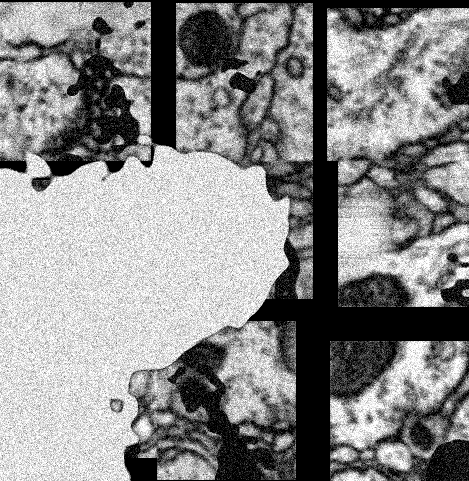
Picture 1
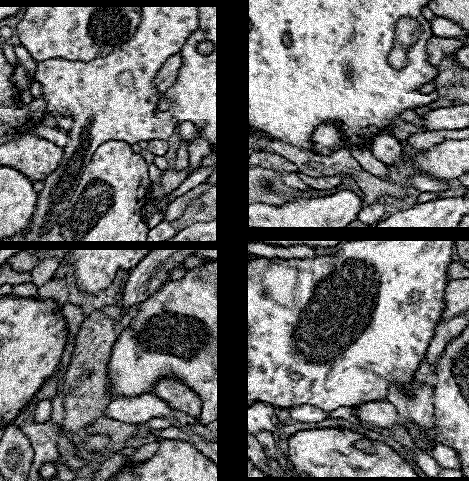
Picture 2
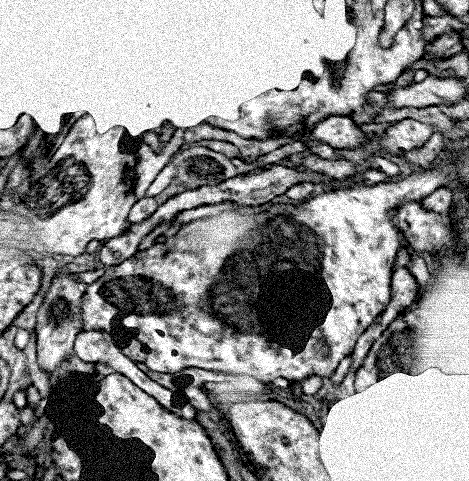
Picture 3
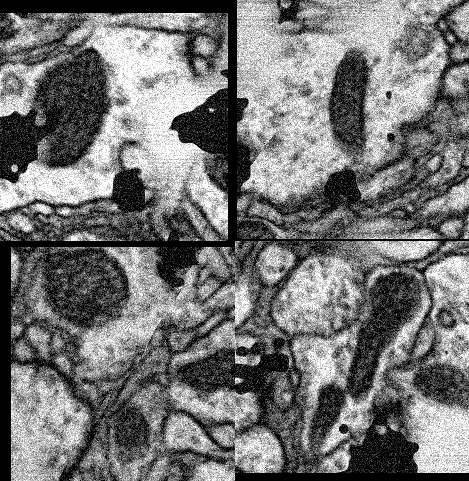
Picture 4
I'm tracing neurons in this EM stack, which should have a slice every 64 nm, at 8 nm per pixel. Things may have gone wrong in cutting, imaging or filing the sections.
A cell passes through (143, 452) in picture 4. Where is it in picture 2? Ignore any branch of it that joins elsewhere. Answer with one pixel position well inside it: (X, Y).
(86, 382)

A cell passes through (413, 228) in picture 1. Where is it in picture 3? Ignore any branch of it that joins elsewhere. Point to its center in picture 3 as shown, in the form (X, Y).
(301, 192)

